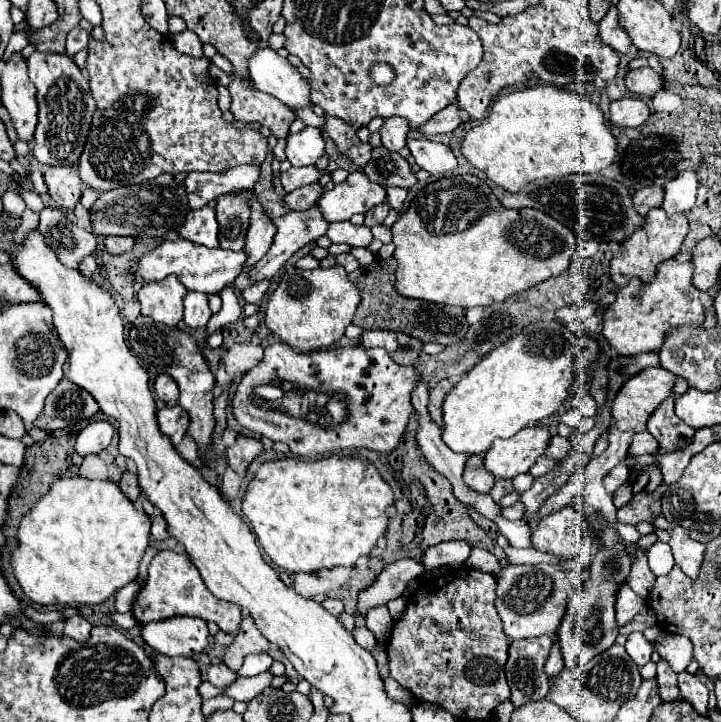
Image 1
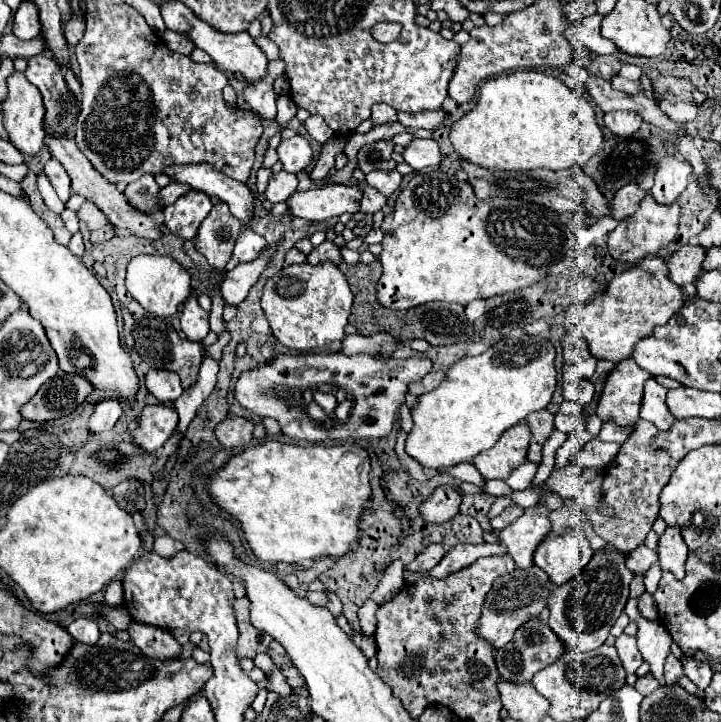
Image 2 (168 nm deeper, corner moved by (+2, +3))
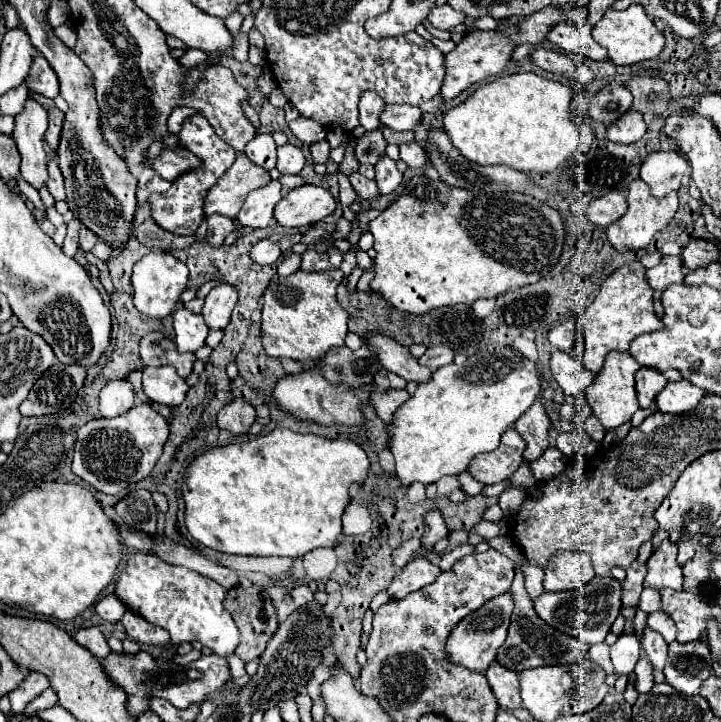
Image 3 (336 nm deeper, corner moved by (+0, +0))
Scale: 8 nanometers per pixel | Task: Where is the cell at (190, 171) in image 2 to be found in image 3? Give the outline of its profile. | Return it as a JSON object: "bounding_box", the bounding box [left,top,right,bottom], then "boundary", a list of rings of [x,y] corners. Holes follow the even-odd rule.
{"bounding_box":[153,149,203,181],"boundary":[[[163,149],[159,159],[153,163],[155,173],[167,181],[177,179],[179,175],[183,175],[183,171],[195,171],[201,165],[203,163],[197,159],[197,155],[191,155],[191,151],[187,149],[177,149],[177,151]]]}

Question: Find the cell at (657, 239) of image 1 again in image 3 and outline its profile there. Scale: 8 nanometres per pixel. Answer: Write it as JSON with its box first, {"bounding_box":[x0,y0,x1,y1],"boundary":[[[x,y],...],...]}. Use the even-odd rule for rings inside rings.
{"bounding_box":[607,179,677,253],"boundary":[[[641,179],[631,183],[631,187],[627,191],[627,203],[629,203],[627,213],[619,221],[615,221],[615,223],[611,223],[607,227],[607,239],[613,245],[613,249],[619,251],[619,253],[645,249],[651,243],[653,235],[663,231],[671,223],[673,215],[677,213],[677,193],[671,193],[671,195],[663,197],[663,199],[655,199],[651,195],[649,187]]]}

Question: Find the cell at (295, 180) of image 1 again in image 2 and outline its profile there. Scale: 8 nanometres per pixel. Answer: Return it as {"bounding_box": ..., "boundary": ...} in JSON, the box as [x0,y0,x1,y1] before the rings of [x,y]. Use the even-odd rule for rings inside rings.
{"bounding_box":[265,172,297,204],"boundary":[[[279,172],[279,174],[273,174],[267,182],[267,188],[265,188],[265,198],[271,202],[271,204],[277,204],[277,202],[283,202],[287,200],[295,190],[297,190],[297,176],[295,174],[289,174],[289,172]]]}

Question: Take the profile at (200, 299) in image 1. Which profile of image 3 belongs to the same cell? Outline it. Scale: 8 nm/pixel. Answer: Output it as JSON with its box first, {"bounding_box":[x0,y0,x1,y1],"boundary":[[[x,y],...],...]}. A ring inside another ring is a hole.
{"bounding_box":[173,307,209,353],"boundary":[[[185,307],[173,313],[173,327],[175,327],[175,345],[179,351],[195,353],[207,339],[209,327],[203,323],[199,313],[187,311]]]}

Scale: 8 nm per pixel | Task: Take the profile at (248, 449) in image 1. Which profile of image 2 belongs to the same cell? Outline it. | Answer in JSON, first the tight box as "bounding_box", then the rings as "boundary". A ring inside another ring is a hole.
{"bounding_box":[215,414,253,450],"boundary":[[[231,414],[223,422],[217,424],[215,436],[217,436],[217,440],[225,448],[243,450],[243,448],[247,448],[251,444],[251,438],[253,438],[253,422],[241,418],[241,416],[233,416]]]}

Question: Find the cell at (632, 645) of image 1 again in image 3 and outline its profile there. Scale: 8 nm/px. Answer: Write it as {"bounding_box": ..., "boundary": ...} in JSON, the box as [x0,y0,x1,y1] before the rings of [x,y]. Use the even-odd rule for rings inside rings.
{"bounding_box":[611,633,639,683],"boundary":[[[623,633],[617,639],[617,643],[611,645],[611,663],[615,667],[611,675],[613,683],[621,675],[631,675],[637,661],[639,661],[639,641],[633,633]]]}

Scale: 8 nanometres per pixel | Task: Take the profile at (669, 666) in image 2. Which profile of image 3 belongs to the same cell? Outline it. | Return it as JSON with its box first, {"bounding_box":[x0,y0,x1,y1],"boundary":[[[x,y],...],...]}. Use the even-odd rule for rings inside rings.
{"bounding_box":[643,627,669,671],"boundary":[[[647,627],[643,633],[643,649],[647,651],[649,659],[655,663],[655,669],[663,671],[663,667],[669,659],[669,645],[665,643],[663,635]]]}

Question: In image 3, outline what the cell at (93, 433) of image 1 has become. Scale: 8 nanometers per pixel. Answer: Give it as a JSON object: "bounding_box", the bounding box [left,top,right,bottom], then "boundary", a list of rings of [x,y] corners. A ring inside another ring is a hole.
{"bounding_box":[99,379,135,419],"boundary":[[[117,379],[103,387],[103,391],[99,393],[99,399],[101,399],[101,403],[99,403],[101,417],[107,419],[107,417],[119,417],[119,415],[127,413],[133,407],[135,393],[133,393],[133,387],[129,381]]]}

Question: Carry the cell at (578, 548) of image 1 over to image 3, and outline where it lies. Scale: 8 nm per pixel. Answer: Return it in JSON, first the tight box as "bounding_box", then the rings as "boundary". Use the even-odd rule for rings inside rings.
{"bounding_box":[545,551,595,591],"boundary":[[[559,551],[545,567],[545,591],[571,591],[579,589],[595,577],[591,557],[579,551]]]}

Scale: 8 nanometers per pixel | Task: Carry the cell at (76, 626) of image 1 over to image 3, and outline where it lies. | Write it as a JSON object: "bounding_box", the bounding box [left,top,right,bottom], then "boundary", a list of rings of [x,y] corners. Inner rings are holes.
{"bounding_box":[73,627,109,659],"boundary":[[[87,627],[87,629],[79,629],[73,639],[83,645],[85,649],[89,649],[97,659],[103,659],[109,655],[109,645],[107,645],[107,639],[103,637],[103,633],[99,631],[99,627]]]}

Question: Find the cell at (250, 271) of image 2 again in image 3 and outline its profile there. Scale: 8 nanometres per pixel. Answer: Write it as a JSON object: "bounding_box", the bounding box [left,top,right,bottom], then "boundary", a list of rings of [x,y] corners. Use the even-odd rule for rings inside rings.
{"bounding_box":[201,283,237,329],"boundary":[[[219,283],[205,297],[205,307],[203,307],[201,315],[211,329],[225,329],[231,319],[231,311],[235,309],[235,303],[237,303],[235,287],[227,285],[227,283]]]}

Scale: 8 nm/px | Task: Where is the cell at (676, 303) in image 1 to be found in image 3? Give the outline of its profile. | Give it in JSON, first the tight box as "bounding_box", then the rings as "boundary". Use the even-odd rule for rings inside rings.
{"bounding_box":[577,261,663,373],"boundary":[[[639,261],[623,265],[613,271],[601,285],[599,295],[587,307],[583,317],[577,321],[577,333],[583,337],[583,367],[591,373],[599,373],[607,353],[627,351],[629,343],[641,333],[651,333],[663,327],[661,317],[653,309],[653,289],[647,283],[645,267]]]}

